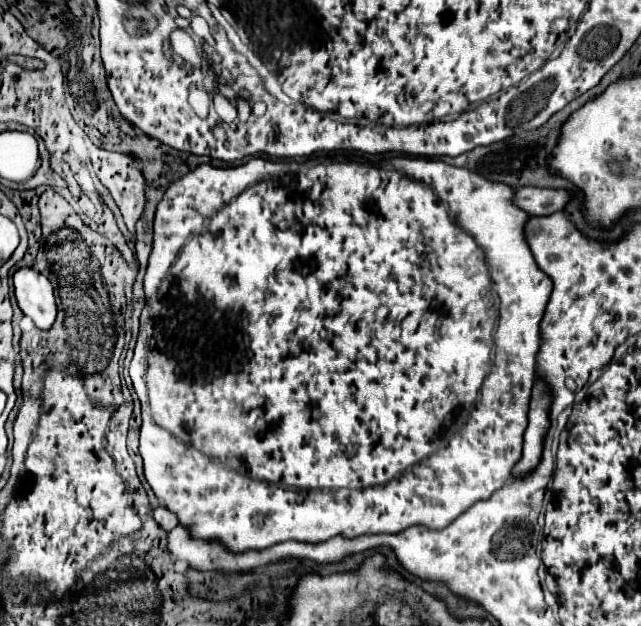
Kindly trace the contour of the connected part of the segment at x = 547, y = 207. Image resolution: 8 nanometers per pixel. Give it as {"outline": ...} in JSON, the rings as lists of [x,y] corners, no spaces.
{"outline":[[[518,187],[514,191],[514,205],[530,215],[552,215],[560,211],[570,195],[564,189],[536,189],[536,187]]]}

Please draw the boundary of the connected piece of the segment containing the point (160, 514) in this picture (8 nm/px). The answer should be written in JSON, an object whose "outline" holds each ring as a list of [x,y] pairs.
{"outline":[[[160,505],[154,509],[154,519],[160,523],[160,527],[164,527],[166,531],[172,531],[174,525],[178,525],[178,515],[174,511],[170,511],[168,507]]]}

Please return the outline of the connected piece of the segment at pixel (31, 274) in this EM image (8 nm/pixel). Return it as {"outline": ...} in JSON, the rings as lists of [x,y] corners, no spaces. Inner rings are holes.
{"outline":[[[22,267],[14,273],[14,291],[22,313],[32,317],[36,327],[50,329],[56,319],[56,299],[52,283],[36,269]]]}

